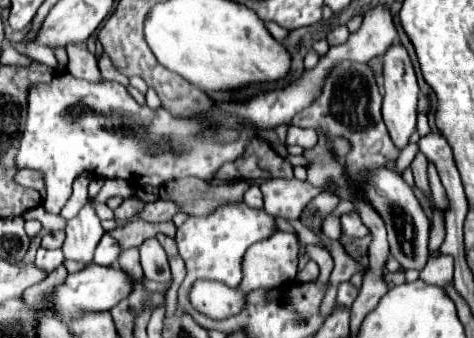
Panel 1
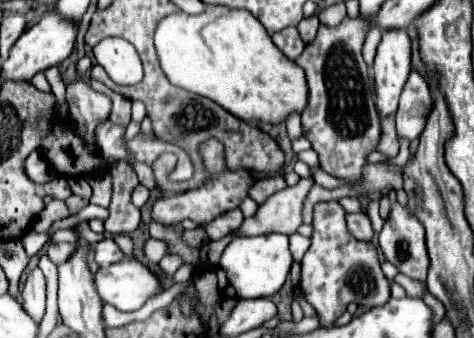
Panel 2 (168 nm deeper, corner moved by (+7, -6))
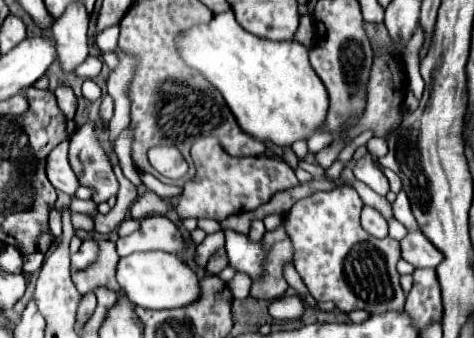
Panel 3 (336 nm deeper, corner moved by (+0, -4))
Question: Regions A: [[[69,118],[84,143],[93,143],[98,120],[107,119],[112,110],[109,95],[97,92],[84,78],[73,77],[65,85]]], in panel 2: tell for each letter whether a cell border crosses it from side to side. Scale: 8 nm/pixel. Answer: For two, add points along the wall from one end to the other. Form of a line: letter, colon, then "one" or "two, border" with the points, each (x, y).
A: one

